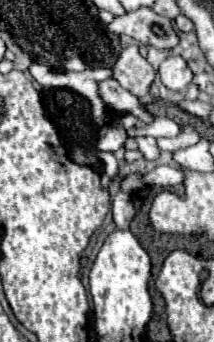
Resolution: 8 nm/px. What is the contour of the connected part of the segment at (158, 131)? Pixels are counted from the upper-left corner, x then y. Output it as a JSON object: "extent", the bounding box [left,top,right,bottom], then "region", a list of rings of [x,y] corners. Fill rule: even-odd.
{"extent":[128,118,180,138],"region":[[[156,118],[150,126],[138,126],[138,128],[130,128],[128,136],[134,134],[148,134],[154,138],[162,138],[162,136],[178,136],[180,134],[180,126],[170,120],[170,118]]]}

